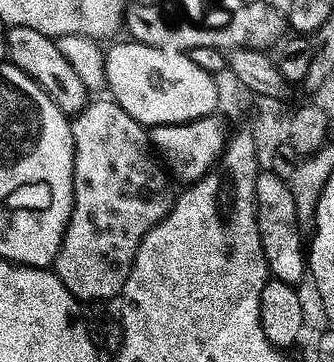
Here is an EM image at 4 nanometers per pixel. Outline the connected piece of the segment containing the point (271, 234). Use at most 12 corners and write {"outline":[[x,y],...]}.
{"outline":[[257,178],[257,221],[270,273],[307,280],[307,240],[290,181]]}

